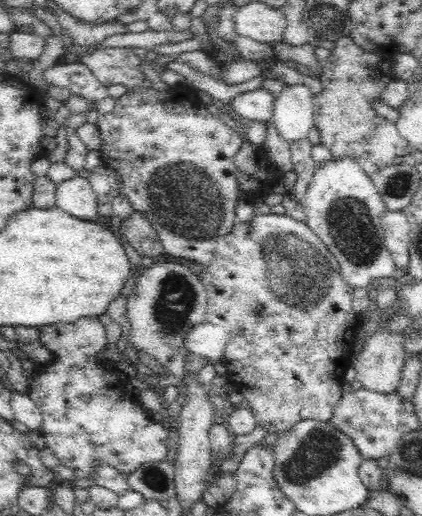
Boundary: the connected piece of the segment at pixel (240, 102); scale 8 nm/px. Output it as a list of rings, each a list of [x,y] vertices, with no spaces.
[[[262,88],[237,95],[229,102],[235,113],[251,122],[269,123],[273,115],[274,99]]]

